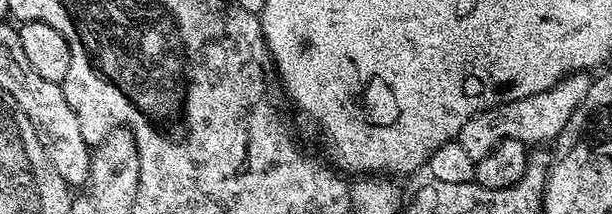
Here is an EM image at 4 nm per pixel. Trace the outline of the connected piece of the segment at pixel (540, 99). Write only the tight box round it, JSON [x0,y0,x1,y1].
[457,72,592,160]

